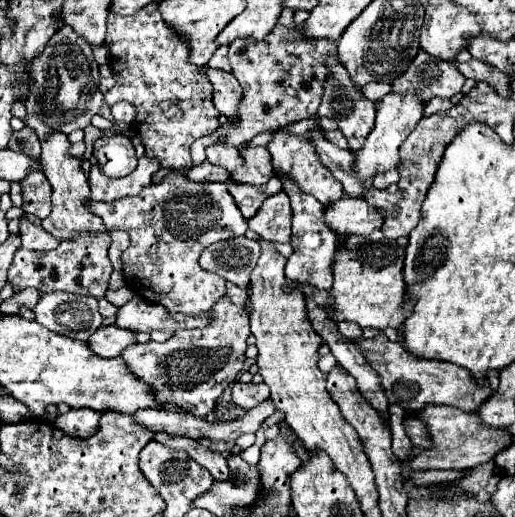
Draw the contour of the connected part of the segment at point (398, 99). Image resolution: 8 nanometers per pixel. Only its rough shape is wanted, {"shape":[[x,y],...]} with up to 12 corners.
{"shape":[[407,94],[375,102],[375,128],[355,154],[359,180],[397,168],[423,118]]}

